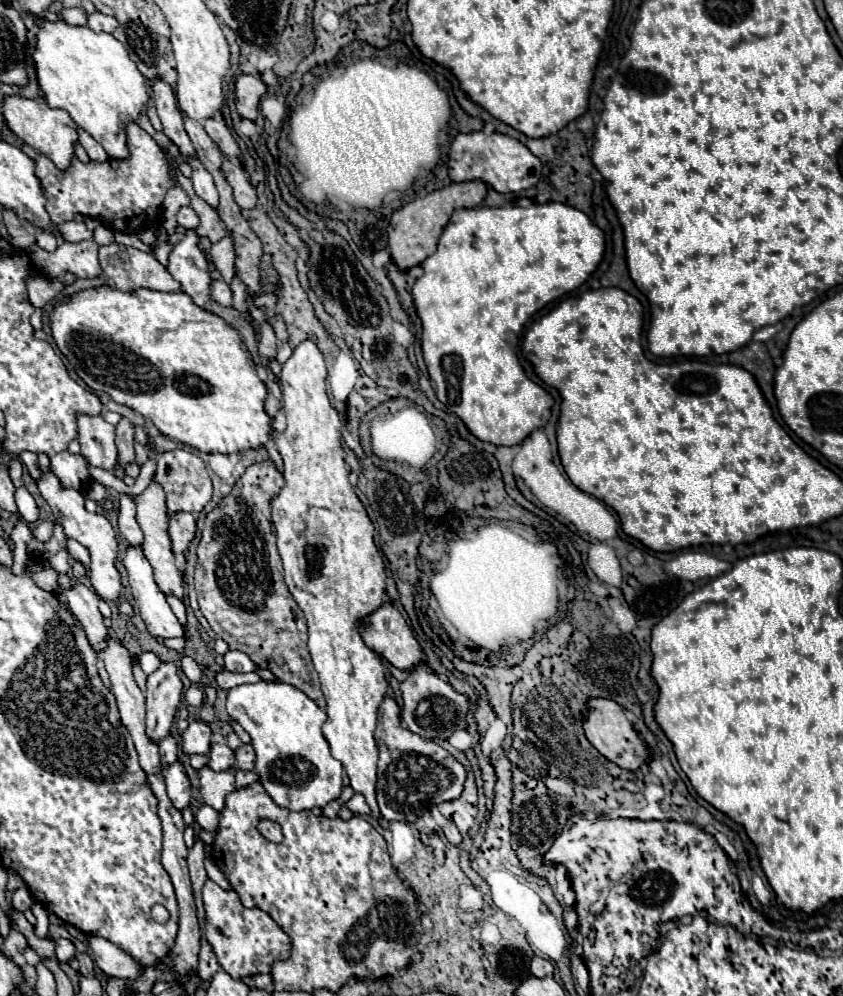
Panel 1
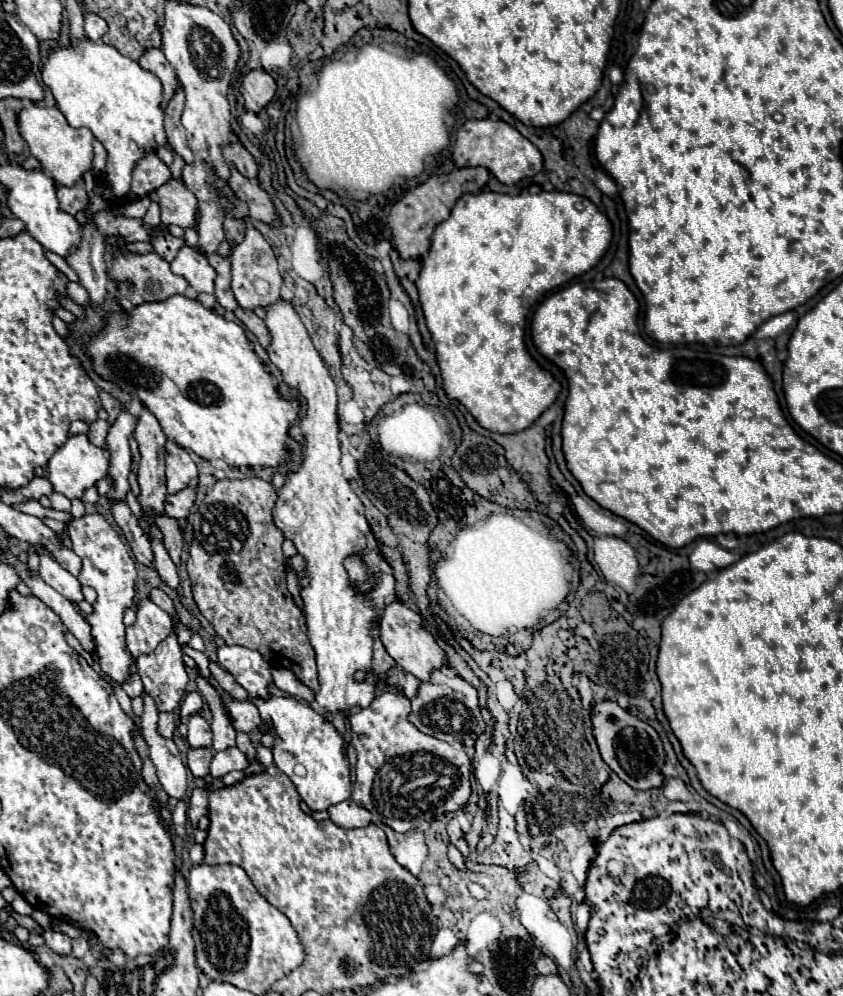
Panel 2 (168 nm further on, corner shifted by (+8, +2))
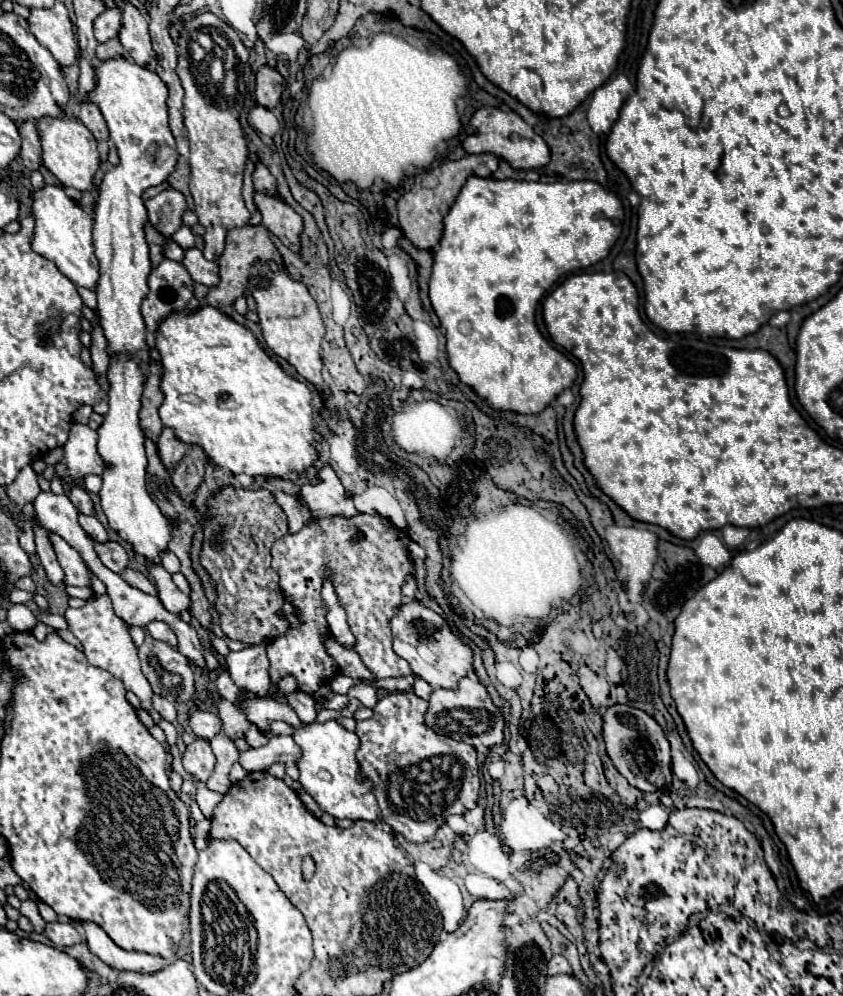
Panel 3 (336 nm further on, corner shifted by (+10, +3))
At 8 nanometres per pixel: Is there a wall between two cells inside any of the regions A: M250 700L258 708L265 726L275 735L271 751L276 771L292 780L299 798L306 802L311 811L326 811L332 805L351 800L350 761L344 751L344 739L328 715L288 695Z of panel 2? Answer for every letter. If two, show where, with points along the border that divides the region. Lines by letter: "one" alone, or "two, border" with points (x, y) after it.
A: one

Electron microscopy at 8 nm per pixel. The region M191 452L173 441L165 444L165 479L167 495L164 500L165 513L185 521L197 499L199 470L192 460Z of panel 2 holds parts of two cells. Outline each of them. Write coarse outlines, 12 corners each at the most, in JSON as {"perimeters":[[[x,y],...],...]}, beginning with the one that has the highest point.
{"perimeters":[[[165,444],[167,494],[197,486],[199,470],[191,452]],[[186,485],[167,494],[165,513],[185,521],[197,499],[197,488]]]}

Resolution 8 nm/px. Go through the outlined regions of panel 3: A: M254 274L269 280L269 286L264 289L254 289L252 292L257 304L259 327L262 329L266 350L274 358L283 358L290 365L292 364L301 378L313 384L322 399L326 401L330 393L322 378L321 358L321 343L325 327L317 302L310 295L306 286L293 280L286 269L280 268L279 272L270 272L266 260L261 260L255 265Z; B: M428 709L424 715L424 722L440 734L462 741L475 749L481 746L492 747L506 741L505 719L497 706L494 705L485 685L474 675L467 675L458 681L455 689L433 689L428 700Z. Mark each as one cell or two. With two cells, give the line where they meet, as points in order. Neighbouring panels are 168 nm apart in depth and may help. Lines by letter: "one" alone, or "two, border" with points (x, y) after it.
A: one
B: one

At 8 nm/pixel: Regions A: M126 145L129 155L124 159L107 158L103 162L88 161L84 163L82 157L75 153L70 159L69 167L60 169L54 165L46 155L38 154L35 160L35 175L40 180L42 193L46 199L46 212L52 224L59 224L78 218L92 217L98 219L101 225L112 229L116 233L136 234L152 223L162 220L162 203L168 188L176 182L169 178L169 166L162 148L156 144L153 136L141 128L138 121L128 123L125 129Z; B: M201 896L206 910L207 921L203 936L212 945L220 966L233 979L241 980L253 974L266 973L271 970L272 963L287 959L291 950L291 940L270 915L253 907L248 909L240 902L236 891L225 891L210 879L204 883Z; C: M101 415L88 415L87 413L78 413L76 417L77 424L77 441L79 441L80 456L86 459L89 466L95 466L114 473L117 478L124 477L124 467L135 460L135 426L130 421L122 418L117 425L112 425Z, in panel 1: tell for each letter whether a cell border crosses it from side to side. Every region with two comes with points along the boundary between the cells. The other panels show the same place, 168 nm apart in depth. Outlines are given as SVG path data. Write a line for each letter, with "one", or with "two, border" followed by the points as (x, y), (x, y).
A: one
B: one
C: two, border (115, 426), (114, 444), (118, 461), (114, 472)

